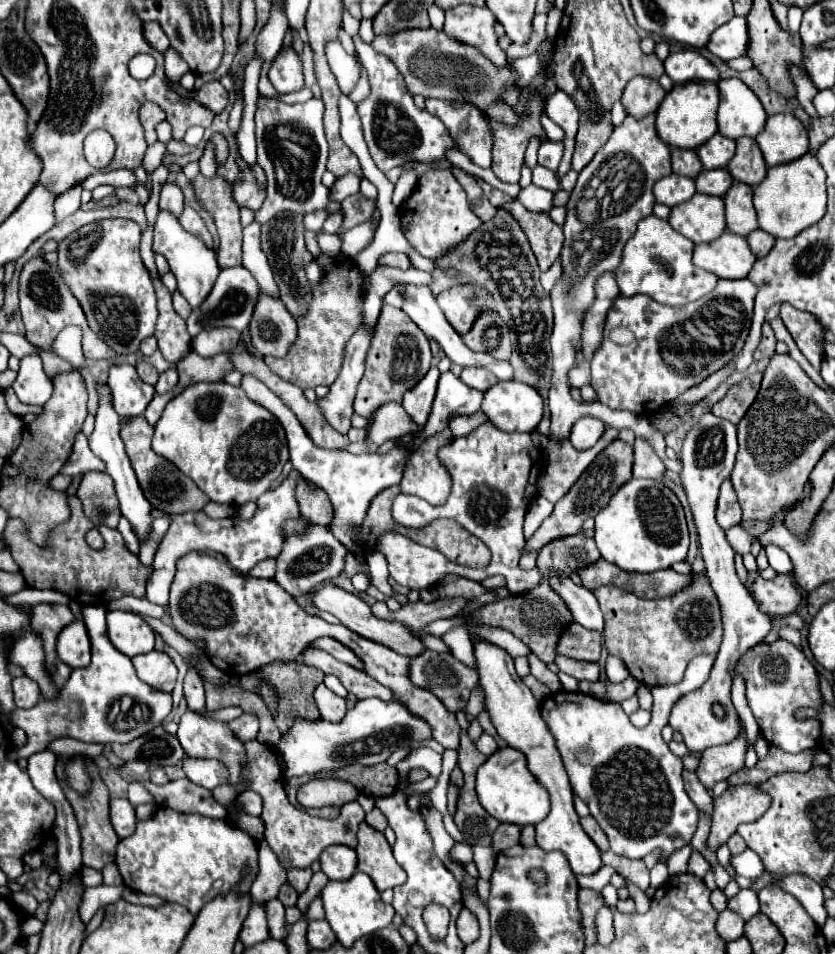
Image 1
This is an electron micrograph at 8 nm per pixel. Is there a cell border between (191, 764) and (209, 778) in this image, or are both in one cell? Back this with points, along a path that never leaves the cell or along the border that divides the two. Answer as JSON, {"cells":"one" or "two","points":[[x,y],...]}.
{"cells":"one","points":[[204,771]]}

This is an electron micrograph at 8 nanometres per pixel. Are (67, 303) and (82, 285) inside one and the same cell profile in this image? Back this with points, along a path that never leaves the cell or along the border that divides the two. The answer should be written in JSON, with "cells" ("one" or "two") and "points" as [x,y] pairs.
{"cells":"two","points":[[56,265],[63,275],[66,285],[71,288],[71,292],[79,299],[90,329],[115,350],[117,354],[120,354],[121,357]]}

